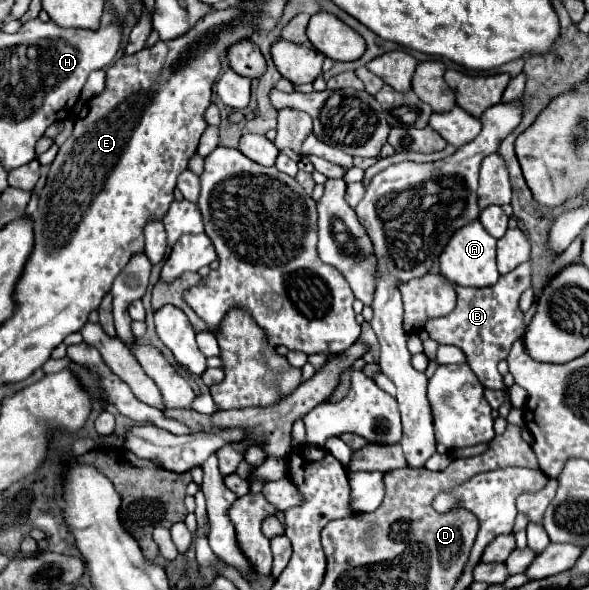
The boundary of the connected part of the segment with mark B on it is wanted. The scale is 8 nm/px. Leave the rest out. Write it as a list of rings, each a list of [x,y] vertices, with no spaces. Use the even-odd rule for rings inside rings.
[[[529,262],[521,264],[519,268],[515,268],[515,272],[499,276],[499,282],[489,288],[465,288],[459,284],[453,286],[457,292],[455,310],[447,316],[427,320],[423,328],[437,344],[451,344],[461,348],[465,354],[465,362],[485,388],[501,390],[505,388],[505,384],[497,370],[497,364],[507,358],[513,342],[525,334],[523,312],[519,310],[519,296],[527,288],[531,288],[531,266]]]

